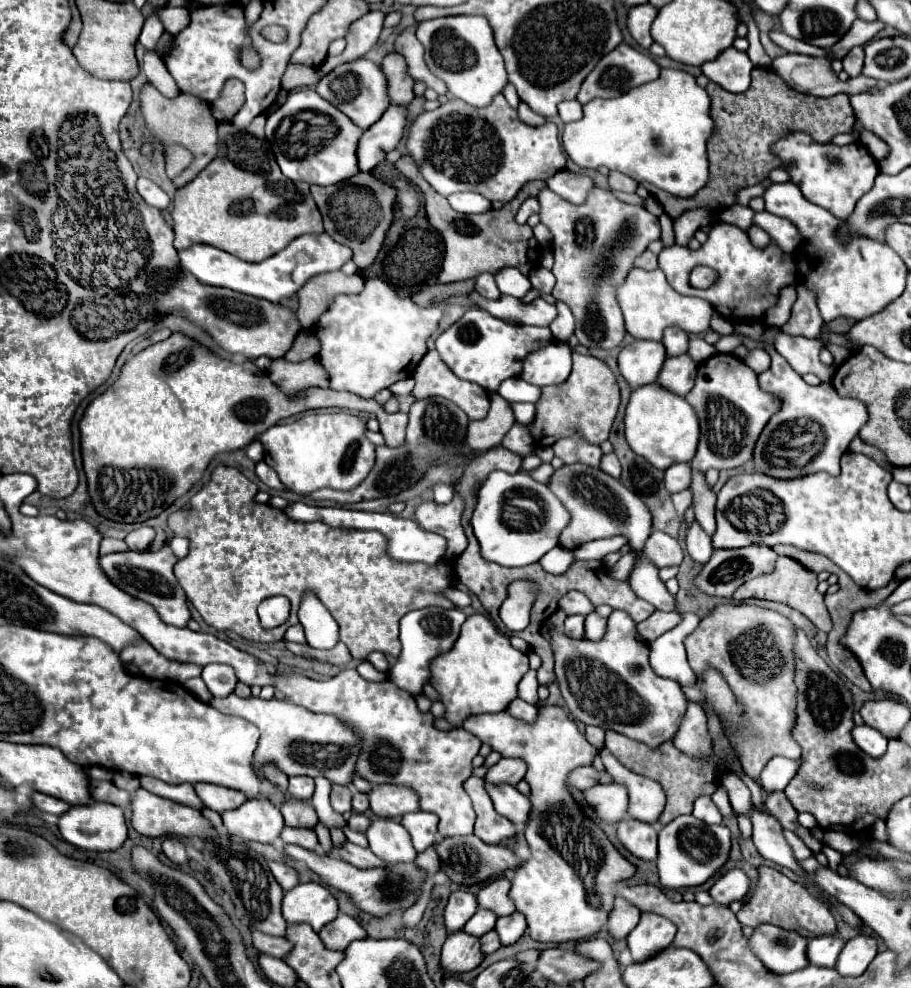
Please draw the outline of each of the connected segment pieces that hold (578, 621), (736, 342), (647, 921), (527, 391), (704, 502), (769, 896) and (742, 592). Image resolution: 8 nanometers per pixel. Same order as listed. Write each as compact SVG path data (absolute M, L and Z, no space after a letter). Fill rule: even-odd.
M571 615L565 621L565 635L573 637L573 639L583 639L583 615Z
M733 333L733 335L721 337L719 343L715 343L715 347L717 347L719 353L733 353L733 349L739 347L741 343L743 343L743 337L739 333Z
M641 913L641 921L637 923L637 927L631 931L631 935L627 935L627 943L633 955L633 961L645 961L647 957L655 955L657 951L669 947L673 943L677 927L657 915L657 913Z
M507 379L507 381L503 381L497 393L503 399L507 399L509 403L517 403L517 401L537 403L541 399L541 389L527 383L527 381L523 381L523 379Z
M695 471L695 479L691 479L693 489L693 505L695 505L695 517L697 523L703 527L707 535L715 533L715 493L707 487L705 475L699 475Z
M759 867L759 885L757 885L755 893L751 893L745 899L745 907L737 913L737 919L741 925L751 925L751 927L771 923L771 925L777 925L783 929L805 929L813 937L837 931L835 915L831 913L827 903L817 899L807 887L793 883L787 875L783 875L781 871L771 869L771 867ZM793 917L795 917L795 923L791 923Z
M779 557L777 559L777 567L771 575L763 575L759 579L753 579L751 583L745 583L743 587L739 587L739 591L735 591L733 599L735 601L743 601L743 599L771 599L771 601L781 601L797 611L801 611L805 617L809 617L817 629L829 633L831 631L831 617L829 611L823 603L823 595L817 591L817 573L805 569L801 563L797 563L791 557Z

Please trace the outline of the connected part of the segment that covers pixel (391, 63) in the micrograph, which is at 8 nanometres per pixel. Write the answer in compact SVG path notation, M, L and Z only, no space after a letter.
M389 53L383 63L383 73L387 75L389 83L391 83L391 103L399 103L399 105L409 105L415 97L413 93L413 77L409 75L407 71L407 61L403 55L397 55L397 53Z

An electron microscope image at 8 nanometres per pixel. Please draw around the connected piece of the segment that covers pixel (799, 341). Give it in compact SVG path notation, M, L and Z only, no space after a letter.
M777 333L775 337L775 349L791 363L791 367L805 375L815 373L821 381L831 381L835 367L825 365L819 359L819 349L827 345L821 339L807 339L807 337L791 337L785 333Z

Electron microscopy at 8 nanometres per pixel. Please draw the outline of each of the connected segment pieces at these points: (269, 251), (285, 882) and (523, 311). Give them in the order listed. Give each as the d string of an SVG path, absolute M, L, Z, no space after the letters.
M259 115L253 119L253 123L247 129L237 129L233 125L221 125L225 129L231 129L227 135L221 135L219 141L219 155L185 187L177 189L173 199L173 221L175 221L175 249L185 249L195 243L207 243L221 247L223 251L243 259L243 261L263 261L281 249L285 249L295 237L305 233L319 233L323 231L323 219L321 213L309 193L309 185L299 185L289 181L277 161L273 159L271 147L265 139L263 127L265 127L265 115Z
M269 861L269 869L271 869L271 873L275 875L277 883L283 887L283 891L289 891L289 889L293 889L293 887L299 883L299 879L297 879L297 871L295 871L293 867L285 865L285 863Z
M471 291L469 299L477 307L489 311L491 315L505 319L505 321L511 321L511 323L519 323L519 325L545 327L557 317L557 307L547 303L545 299L521 303L521 299L511 297L511 295L501 295L499 299L487 299L487 297L479 295L477 291Z

